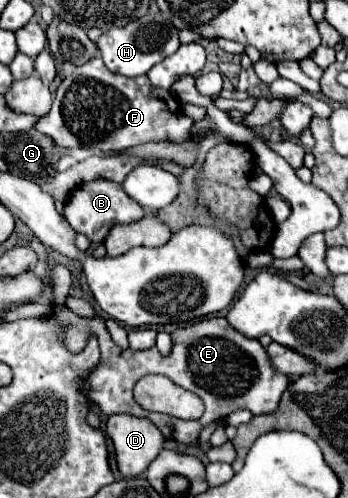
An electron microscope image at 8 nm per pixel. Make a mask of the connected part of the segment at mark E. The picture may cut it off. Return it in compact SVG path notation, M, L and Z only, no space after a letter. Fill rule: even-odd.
M55 305L51 317L58 324L65 325L67 331L64 334L64 344L67 351L71 351L71 353L79 353L85 347L90 334L97 335L99 347L101 347L101 361L81 383L81 393L85 397L89 397L101 409L101 413L105 413L107 417L119 415L119 413L133 415L133 417L145 417L145 419L153 421L167 439L177 439L185 445L195 443L199 437L199 431L203 427L207 427L213 421L225 419L233 411L247 409L253 415L277 411L281 395L293 383L285 373L279 373L271 365L271 359L269 359L265 347L257 339L247 339L247 337L239 335L235 329L231 329L231 325L227 323L225 317L209 317L209 319L203 319L203 321L197 321L193 325L173 331L171 333L173 349L171 349L171 355L167 355L167 357L159 355L157 347L147 349L147 351L133 351L133 349L121 351L113 343L109 331L105 327L105 319L99 315L81 317L75 311L71 311L67 305ZM145 375L167 375L177 385L197 393L205 401L203 417L197 421L185 421L179 417L163 415L163 413L143 411L133 397L133 387Z

